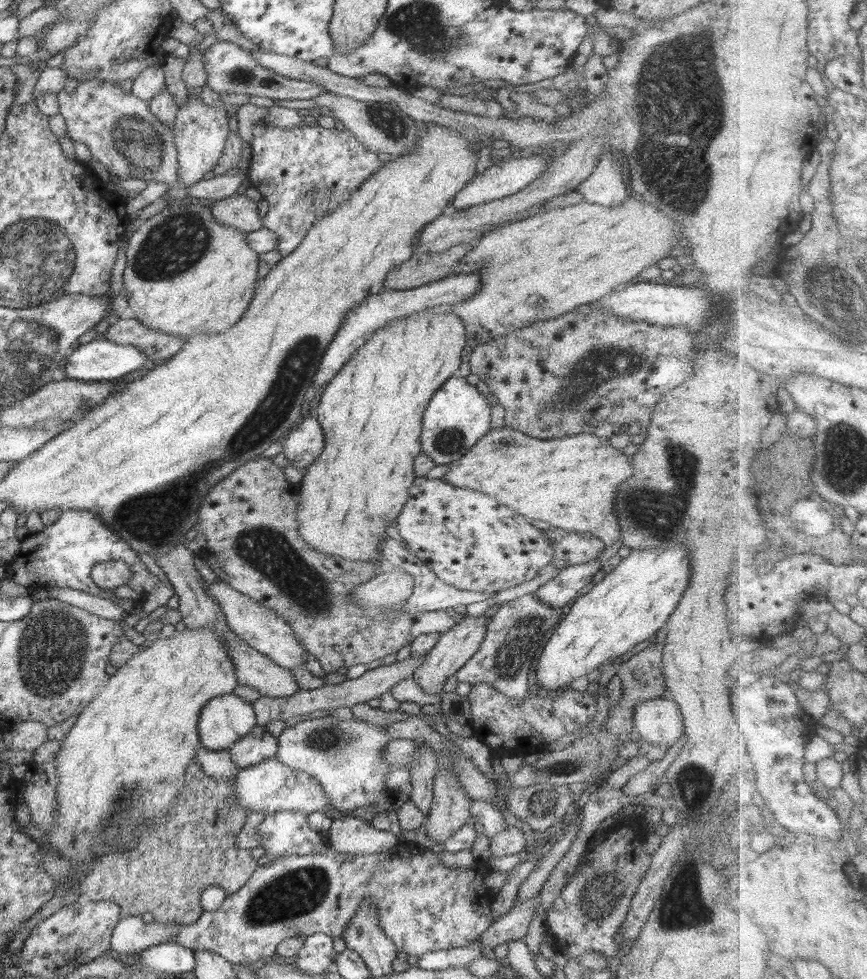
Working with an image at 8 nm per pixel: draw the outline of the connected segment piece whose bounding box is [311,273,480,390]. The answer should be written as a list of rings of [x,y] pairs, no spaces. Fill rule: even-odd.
[[[458,274],[444,277],[439,281],[431,281],[428,284],[420,285],[406,290],[382,290],[382,292],[370,295],[362,300],[362,304],[352,308],[352,312],[348,312],[348,316],[344,318],[344,323],[340,326],[340,330],[336,332],[334,340],[330,342],[328,349],[321,357],[320,365],[316,370],[312,388],[318,390],[323,384],[328,383],[336,374],[344,368],[356,350],[360,349],[364,343],[369,342],[378,329],[386,326],[386,324],[396,321],[396,319],[404,319],[412,314],[422,314],[428,309],[434,309],[438,306],[449,307],[456,302],[464,302],[470,296],[476,294],[476,290],[480,288],[480,278],[476,274]]]

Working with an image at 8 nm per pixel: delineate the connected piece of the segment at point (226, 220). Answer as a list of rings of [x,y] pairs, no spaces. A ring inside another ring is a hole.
[[[233,194],[228,198],[212,202],[212,216],[224,226],[249,233],[262,228],[262,217],[257,204],[246,195]]]

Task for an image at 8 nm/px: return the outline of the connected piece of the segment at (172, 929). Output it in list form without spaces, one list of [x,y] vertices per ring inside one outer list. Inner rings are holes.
[[[126,917],[116,924],[110,938],[110,949],[122,956],[139,954],[150,946],[167,942],[178,933],[178,924],[145,924],[141,917]]]

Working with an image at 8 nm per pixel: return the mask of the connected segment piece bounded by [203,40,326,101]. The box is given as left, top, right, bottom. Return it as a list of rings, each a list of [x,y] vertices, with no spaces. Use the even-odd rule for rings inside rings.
[[[216,41],[204,50],[204,68],[207,74],[206,86],[218,94],[246,94],[248,96],[266,96],[274,100],[310,100],[326,92],[323,86],[313,82],[286,78],[265,66],[262,66],[246,49],[228,41]]]

